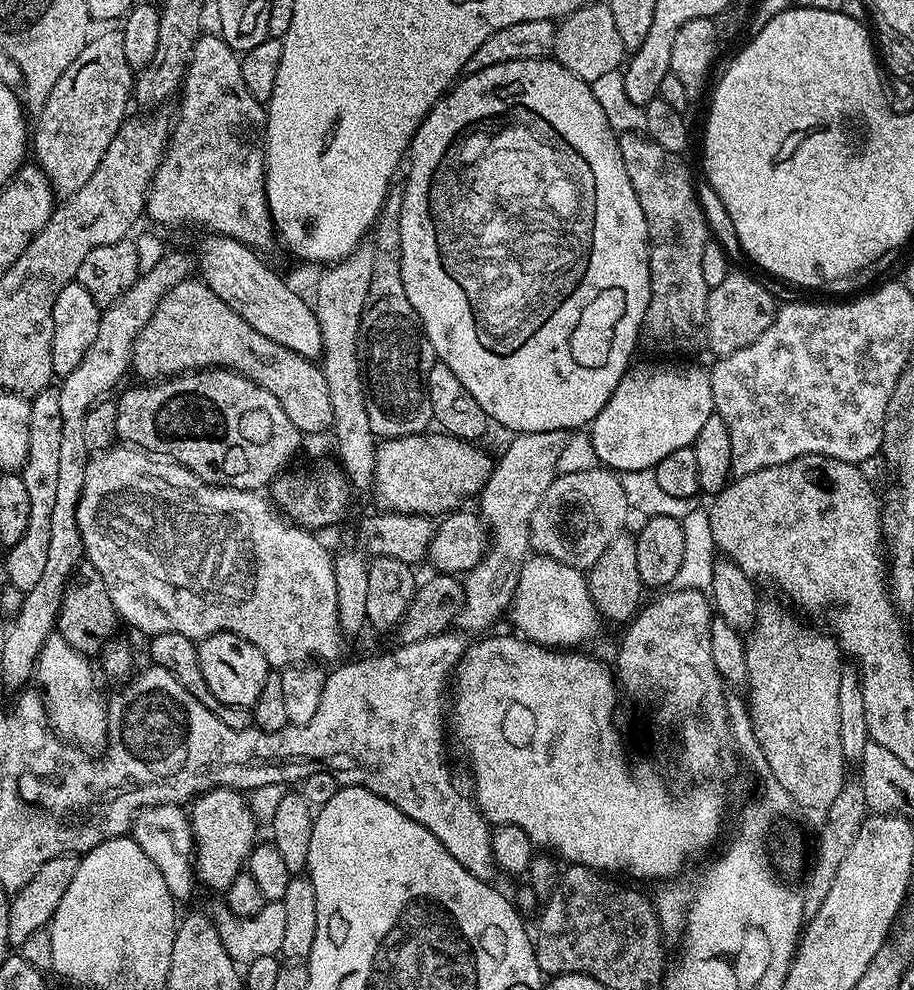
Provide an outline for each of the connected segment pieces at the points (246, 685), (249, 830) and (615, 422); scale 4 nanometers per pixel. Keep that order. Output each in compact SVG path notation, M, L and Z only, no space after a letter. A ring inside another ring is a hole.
M209 632L197 643L198 662L202 666L202 678L206 678L206 686L218 702L230 706L251 708L258 694L262 694L262 686L266 686L266 678L270 671L268 659L246 638L233 632Z
M213 788L210 792L202 792L190 804L190 819L192 822L192 840L196 844L194 853L194 868L199 879L216 888L227 890L234 882L234 878L245 867L248 855L252 853L257 843L256 828L258 821L252 815L251 803L246 799L243 791L234 788Z
M664 362L668 364L640 364L629 367L618 382L614 394L606 402L606 406L592 421L590 437L596 451L596 459L603 467L621 474L628 471L646 471L655 469L668 454L683 447L693 447L698 438L698 430L706 418L714 414L712 407L712 387L710 375L700 368L683 368L680 362Z

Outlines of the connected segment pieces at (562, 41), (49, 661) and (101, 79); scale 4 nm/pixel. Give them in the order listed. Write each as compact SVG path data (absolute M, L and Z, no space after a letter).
M604 2L582 6L576 12L563 17L556 30L552 52L554 59L566 66L566 70L589 82L602 78L602 74L617 71L626 60L626 49L614 23L614 14L610 14L608 5Z
M53 634L42 646L34 673L35 683L40 683L40 688L44 691L42 703L48 714L49 725L61 737L84 749L100 744L105 727L105 715L96 699L100 690L92 678L92 668L88 664L91 664L89 657L74 650L74 646L66 642L66 638Z
M119 31L104 32L101 36L93 35L88 44L66 66L66 70L54 82L54 90L50 90L50 98L42 106L42 110L35 117L34 131L30 136L30 148L34 153L35 163L46 174L53 193L57 197L67 198L74 195L86 182L90 182L90 174L98 170L98 162L102 162L102 154L114 142L114 134L124 125L128 112L128 100L134 96L134 69L130 62L126 62L126 50L122 46L122 35Z

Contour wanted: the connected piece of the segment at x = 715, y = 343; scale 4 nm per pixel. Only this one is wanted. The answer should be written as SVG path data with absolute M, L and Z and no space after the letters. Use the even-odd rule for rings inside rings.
M729 271L723 282L714 286L708 294L708 305L706 306L706 322L708 323L708 347L709 353L713 352L713 357L719 358L734 354L734 350L742 350L744 346L750 346L758 338L762 338L764 331L774 322L778 300L775 300L758 281L752 276L747 276L744 272Z

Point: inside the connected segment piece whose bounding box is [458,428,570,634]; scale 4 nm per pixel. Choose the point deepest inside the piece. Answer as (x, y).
(519, 481)

